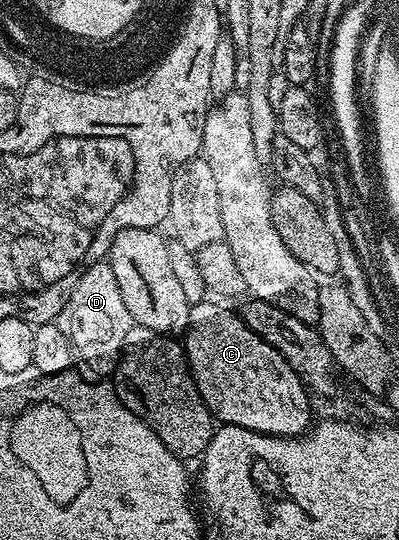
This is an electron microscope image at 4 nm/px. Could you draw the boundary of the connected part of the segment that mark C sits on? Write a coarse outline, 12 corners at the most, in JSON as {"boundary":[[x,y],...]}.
{"boundary":[[202,302],[183,333],[221,424],[292,438],[301,377],[240,315]]}

